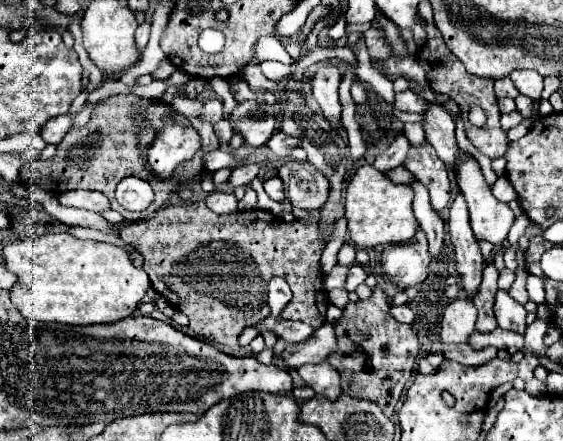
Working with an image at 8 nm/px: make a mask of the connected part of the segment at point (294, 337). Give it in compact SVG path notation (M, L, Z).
M273 302L273 312L269 318L265 318L263 322L257 324L257 328L267 328L267 330L273 330L279 338L283 338L285 342L289 344L295 344L295 342L305 342L315 330L309 326L309 324L303 324L303 322L287 322L283 320L279 314L281 314L281 308L283 306L277 306Z

